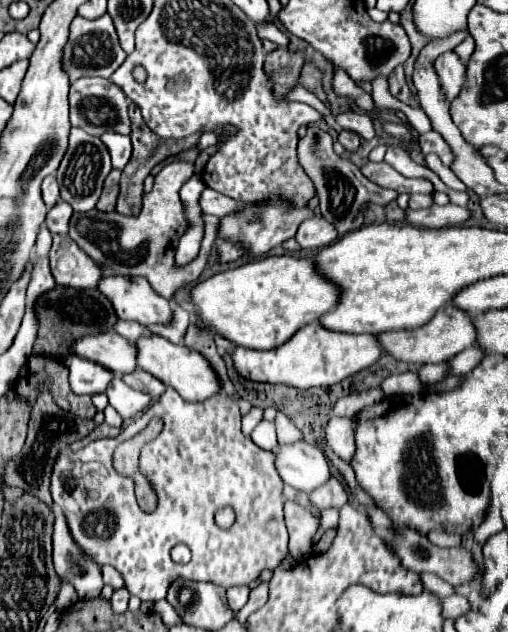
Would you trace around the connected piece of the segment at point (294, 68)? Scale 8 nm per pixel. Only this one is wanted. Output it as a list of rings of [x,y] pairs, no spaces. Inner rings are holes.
[[[278,47],[276,51],[268,53],[264,61],[264,71],[270,79],[274,79],[274,95],[278,95],[280,99],[286,97],[292,91],[292,87],[296,87],[302,67],[304,67],[302,51]]]

